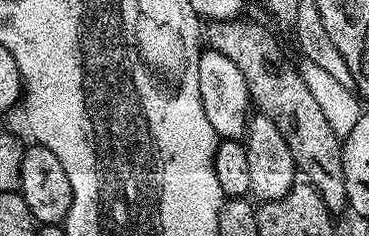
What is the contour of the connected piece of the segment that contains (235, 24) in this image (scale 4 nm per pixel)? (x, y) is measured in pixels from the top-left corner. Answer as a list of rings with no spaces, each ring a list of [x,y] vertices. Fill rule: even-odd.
[[[233,20],[231,22],[209,21],[206,26],[206,42],[211,49],[222,52],[242,72],[251,103],[259,113],[270,116],[278,124],[278,132],[294,156],[296,169],[322,196],[329,210],[339,212],[348,206],[348,188],[344,171],[344,147],[342,139],[326,121],[326,116],[314,100],[306,80],[299,69],[284,55],[280,42],[264,26],[256,22]]]

